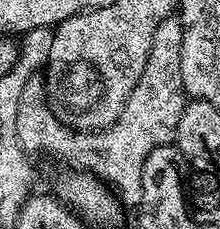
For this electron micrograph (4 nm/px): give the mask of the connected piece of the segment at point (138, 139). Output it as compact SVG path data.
M174 16L163 20L155 32L155 40L149 49L147 64L135 84L129 99L125 101L123 112L113 125L104 130L90 130L88 132L78 132L69 126L62 126L53 110L49 107L49 99L45 97L45 80L40 73L31 76L24 85L20 96L19 112L16 113L16 131L18 133L19 144L29 156L34 154L45 154L50 150L57 158L62 158L65 162L70 162L70 167L79 170L88 170L90 174L97 175L102 182L108 184L121 199L121 205L125 208L136 208L143 200L143 160L155 152L155 148L170 145L175 139L176 128L180 117L187 108L187 95L183 76L181 75L181 49L183 48L183 28L180 17Z

